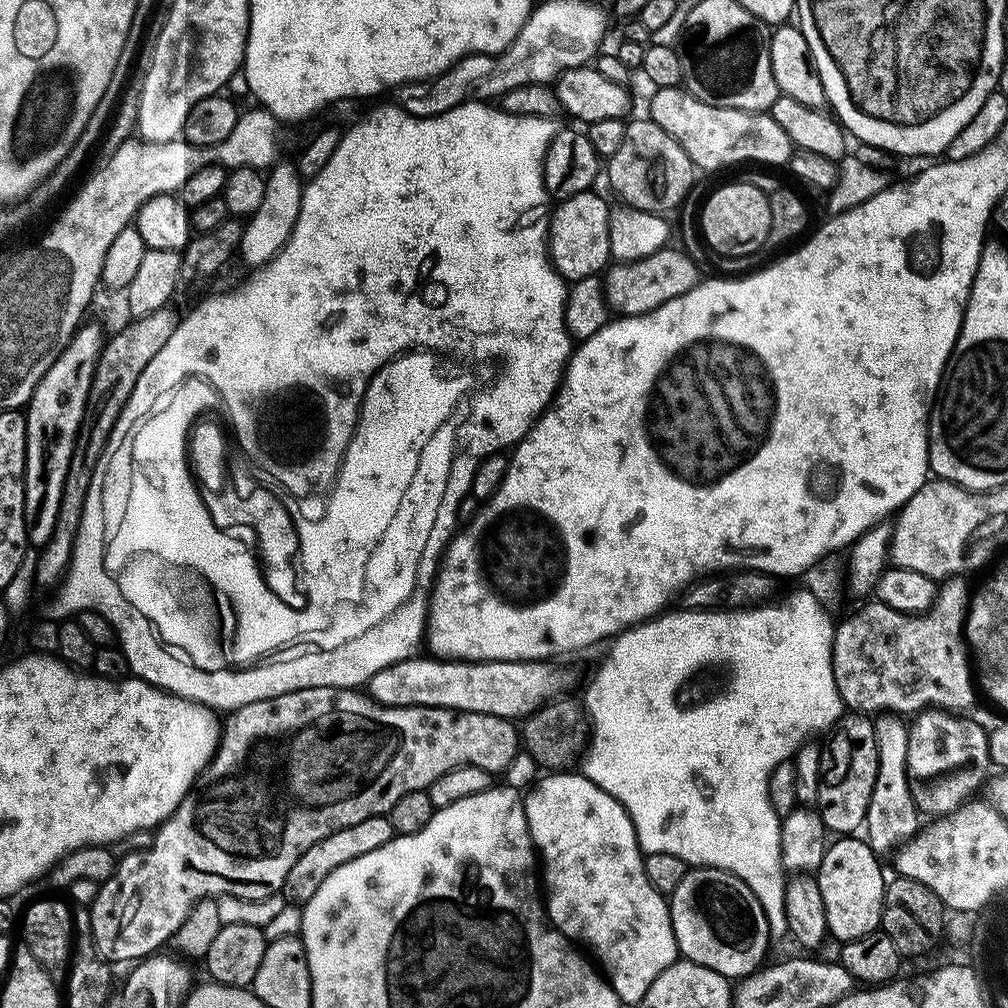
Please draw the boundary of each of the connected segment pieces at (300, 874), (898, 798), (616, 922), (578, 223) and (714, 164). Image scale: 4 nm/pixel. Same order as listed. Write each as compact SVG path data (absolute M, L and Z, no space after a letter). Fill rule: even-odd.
M387 815L366 818L357 822L354 826L346 826L342 830L334 830L334 834L326 834L322 842L314 842L310 850L302 853L302 858L290 866L290 874L286 874L286 882L282 889L282 895L289 905L303 906L314 898L314 890L338 870L338 866L346 866L346 862L354 862L354 858L362 858L362 854L370 854L370 850L378 850L386 846L386 842L392 840L394 833Z
M880 714L874 720L878 742L878 778L874 778L874 794L870 794L870 806L864 824L868 828L866 839L877 854L882 854L886 848L895 849L918 830L918 811L906 766L908 724L900 720L903 719L896 714Z
M565 770L545 775L545 780L537 779L528 792L532 793L523 797L528 829L542 861L546 915L563 936L579 942L591 953L621 1005L636 1006L646 990L650 990L650 982L654 982L654 978L678 958L670 904L646 878L644 856L627 810L593 780L583 774L575 776L574 772Z
M589 190L559 201L555 207L550 212L546 237L553 268L568 282L603 273L609 267L612 255L608 225L610 204L596 190Z
M683 87L656 88L648 104L647 115L670 138L674 138L686 150L697 169L712 172L727 164L740 164L743 160L757 160L760 164L787 165L794 155L794 146L788 136L774 122L771 115L743 112L722 106L710 106L694 98Z

